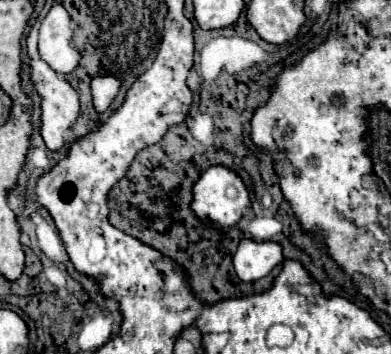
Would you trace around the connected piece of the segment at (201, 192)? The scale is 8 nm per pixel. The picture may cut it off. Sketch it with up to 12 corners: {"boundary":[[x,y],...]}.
{"boundary":[[212,165],[190,209],[212,227],[234,227],[250,207],[242,177]]}

